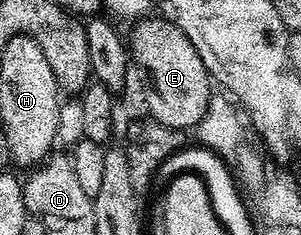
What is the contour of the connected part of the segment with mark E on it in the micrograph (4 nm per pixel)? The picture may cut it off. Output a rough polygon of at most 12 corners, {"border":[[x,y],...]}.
{"border":[[144,18],[130,60],[151,119],[195,129],[214,84],[170,21]]}

